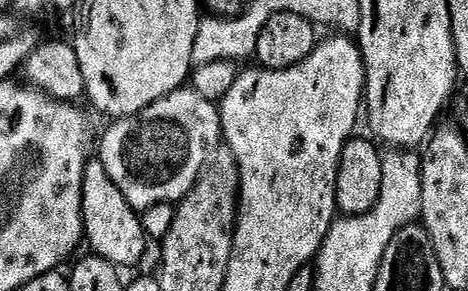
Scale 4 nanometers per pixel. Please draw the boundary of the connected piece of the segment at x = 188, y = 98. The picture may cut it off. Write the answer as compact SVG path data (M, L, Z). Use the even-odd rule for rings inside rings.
M190 86L169 92L135 116L124 116L115 119L111 124L114 125L100 136L100 159L112 182L120 186L120 194L124 194L124 198L136 210L151 208L157 204L181 202L192 190L198 175L205 170L206 163L210 161L223 139L219 105L208 98L200 98L200 94L196 94Z

